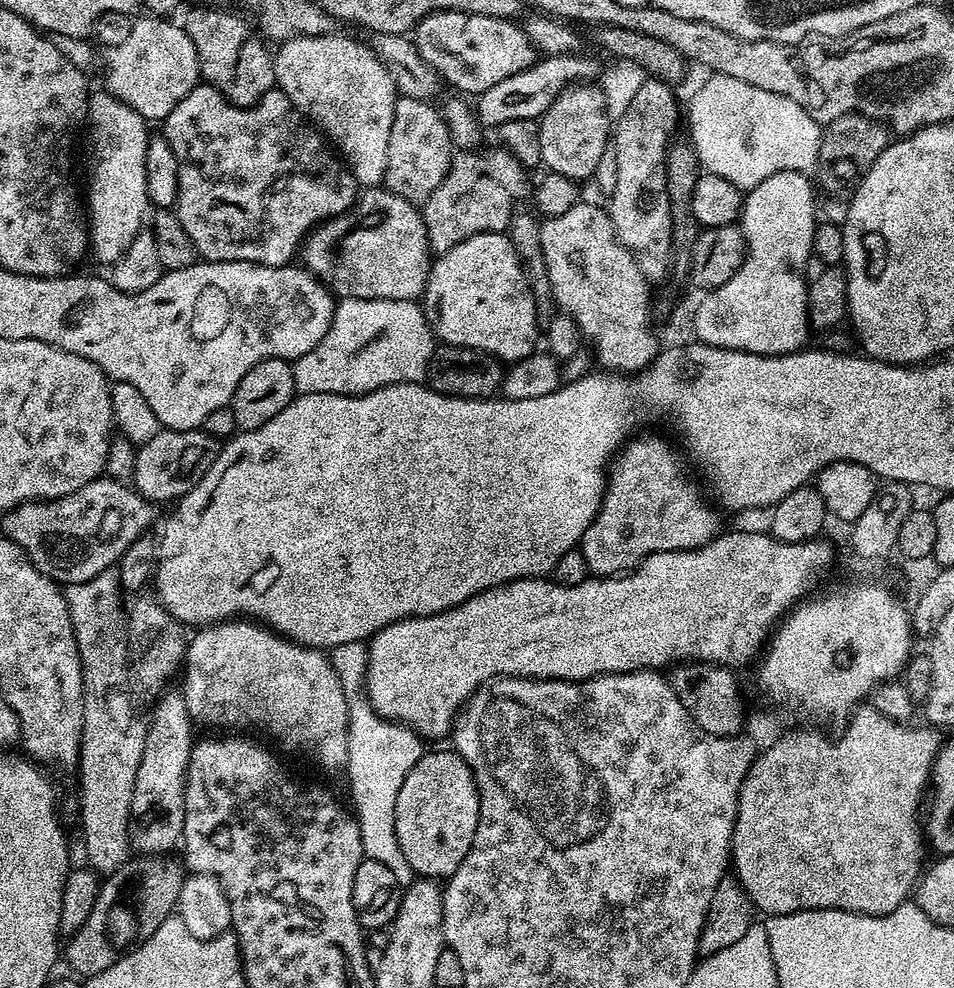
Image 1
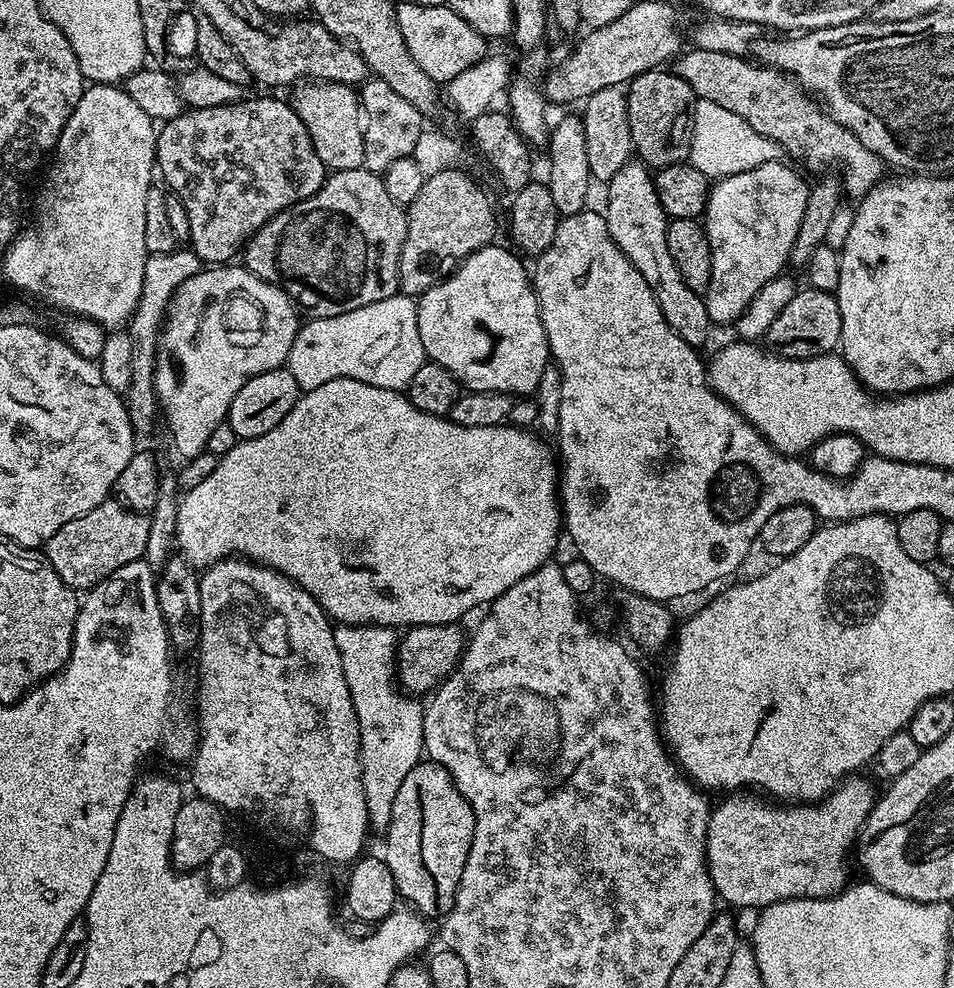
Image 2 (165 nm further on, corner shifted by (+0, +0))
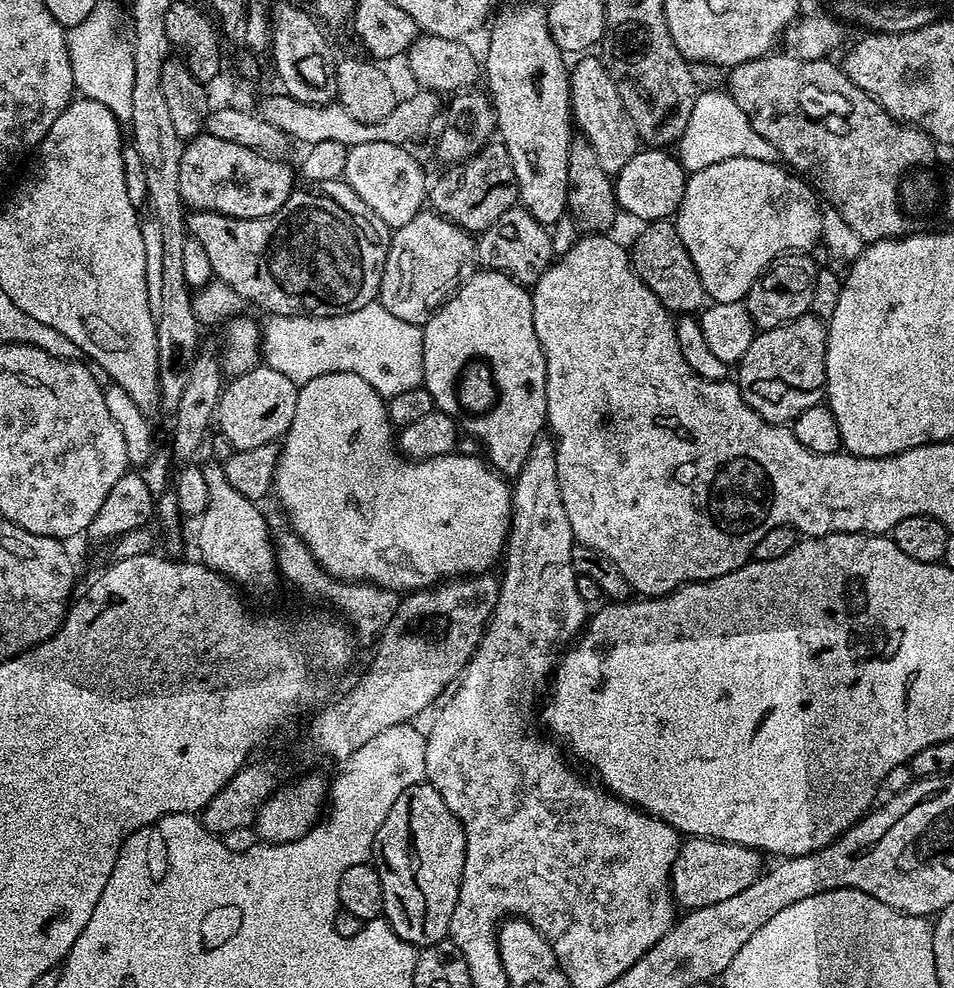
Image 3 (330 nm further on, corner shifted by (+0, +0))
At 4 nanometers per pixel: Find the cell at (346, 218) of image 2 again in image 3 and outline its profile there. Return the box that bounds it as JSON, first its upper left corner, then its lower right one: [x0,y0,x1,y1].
[188,178,392,316]

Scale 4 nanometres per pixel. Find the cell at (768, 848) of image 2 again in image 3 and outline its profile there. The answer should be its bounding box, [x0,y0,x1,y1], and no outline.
[672,836,762,910]

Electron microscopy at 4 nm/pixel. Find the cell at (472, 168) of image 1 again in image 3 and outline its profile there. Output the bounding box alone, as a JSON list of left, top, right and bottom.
[378,210,477,326]

